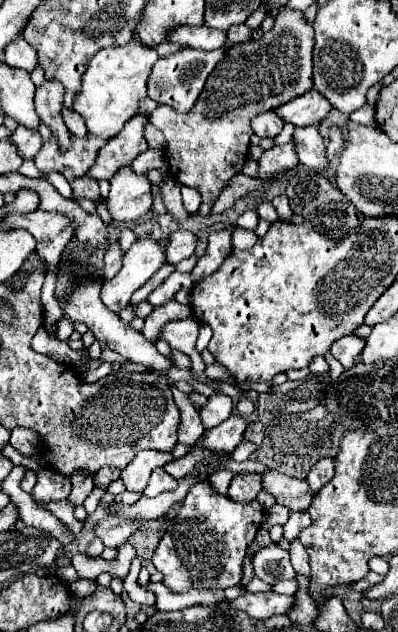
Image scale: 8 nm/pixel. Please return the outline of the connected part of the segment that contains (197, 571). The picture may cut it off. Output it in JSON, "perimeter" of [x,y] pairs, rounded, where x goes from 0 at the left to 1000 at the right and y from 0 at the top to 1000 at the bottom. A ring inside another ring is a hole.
{"perimeter":[[[503,750],[477,769],[447,820],[432,823],[397,867],[387,870],[382,889],[392,902],[412,908],[412,924],[432,937],[462,937],[477,930],[573,930],[603,924],[608,896],[623,861],[638,854],[663,823],[663,804],[648,791],[588,794],[568,782],[553,782],[523,763],[523,750]]]}

